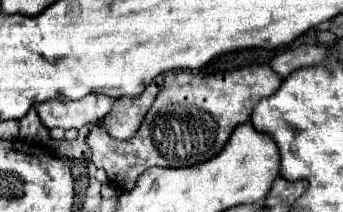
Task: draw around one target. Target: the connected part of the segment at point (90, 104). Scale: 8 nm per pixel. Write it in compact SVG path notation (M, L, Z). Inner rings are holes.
M86 95L80 101L66 101L66 99L52 99L50 103L40 103L36 107L38 117L44 127L54 129L80 129L84 125L94 125L98 119L110 113L114 99L106 95Z

